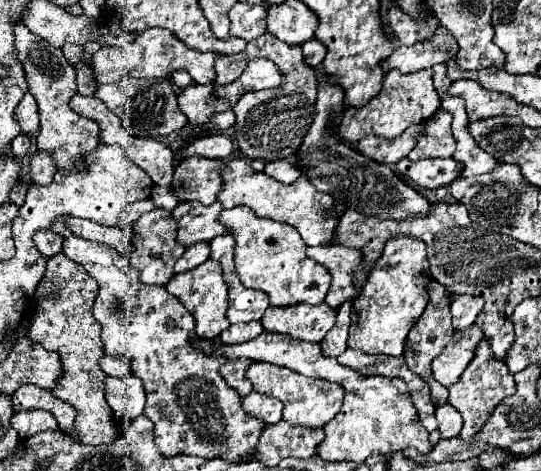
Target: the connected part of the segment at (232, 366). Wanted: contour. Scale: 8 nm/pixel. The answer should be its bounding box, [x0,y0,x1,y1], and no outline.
[220,358,254,396]

